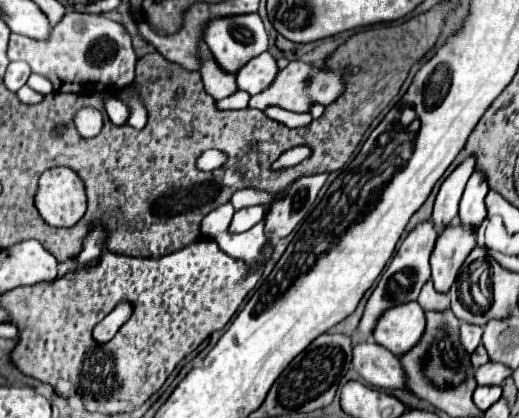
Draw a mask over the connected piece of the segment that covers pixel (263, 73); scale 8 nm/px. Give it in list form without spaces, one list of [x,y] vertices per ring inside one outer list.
[[[261,53],[247,61],[239,71],[237,71],[237,87],[255,95],[263,91],[263,87],[269,87],[271,79],[277,75],[277,65],[275,59],[269,53]]]

